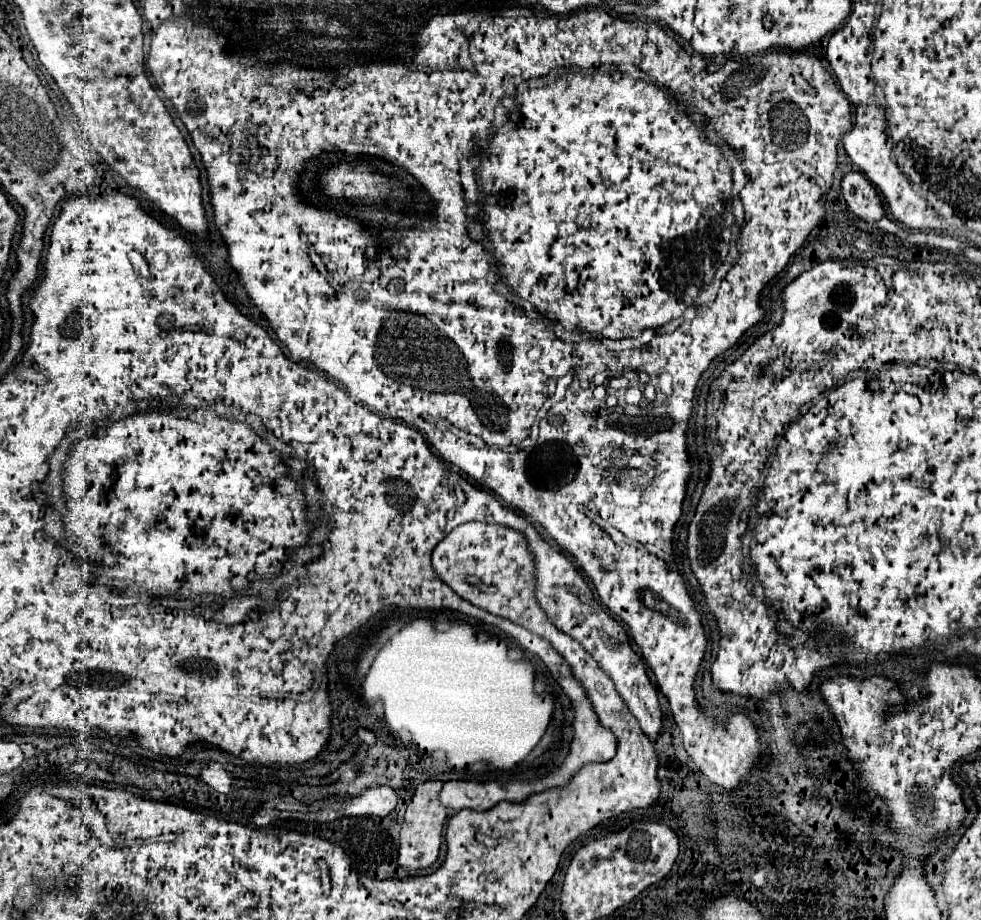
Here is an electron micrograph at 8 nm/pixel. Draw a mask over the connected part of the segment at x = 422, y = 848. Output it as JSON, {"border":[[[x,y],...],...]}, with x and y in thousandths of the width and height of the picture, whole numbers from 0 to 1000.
{"border":[[[436,848],[428,852],[422,861],[420,872],[414,878],[410,902],[408,902],[408,922],[406,922],[406,939],[416,946],[436,943],[444,937],[449,915],[451,915],[451,900],[457,889],[457,880],[446,870],[446,859],[451,857],[449,848]]]}

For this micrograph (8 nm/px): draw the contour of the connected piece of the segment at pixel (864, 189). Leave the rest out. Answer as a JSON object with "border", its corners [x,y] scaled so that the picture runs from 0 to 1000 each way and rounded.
{"border":[[[866,187],[858,193],[858,211],[864,226],[885,243],[893,243],[903,252],[913,252],[917,246],[903,237],[899,220],[879,187]]]}

